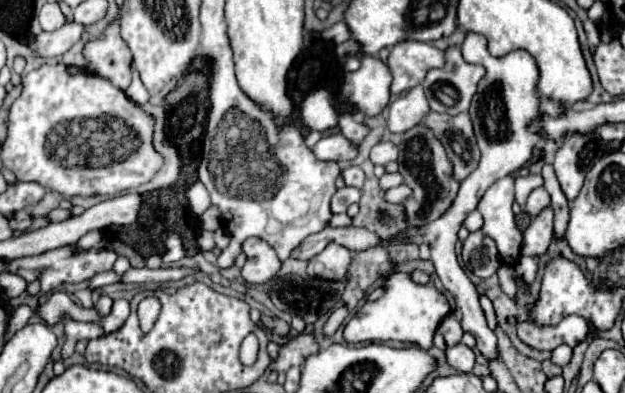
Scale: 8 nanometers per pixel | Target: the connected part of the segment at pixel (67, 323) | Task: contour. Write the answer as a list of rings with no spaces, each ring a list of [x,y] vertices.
[[[64,319],[64,331],[68,335],[64,349],[62,349],[62,357],[72,355],[74,345],[78,339],[96,339],[102,335],[102,327],[98,323],[76,323],[70,319]]]

